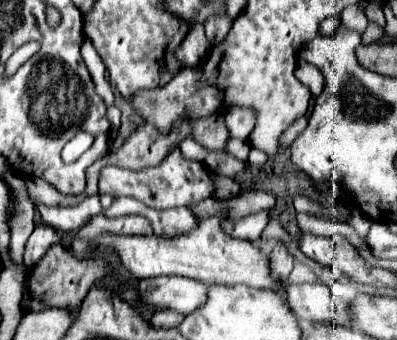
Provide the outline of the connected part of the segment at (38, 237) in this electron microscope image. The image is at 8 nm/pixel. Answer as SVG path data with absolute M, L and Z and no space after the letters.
M36 226L36 230L32 232L32 236L28 238L26 246L24 246L24 264L28 268L32 268L52 244L58 244L60 238L56 236L56 232L50 226Z

